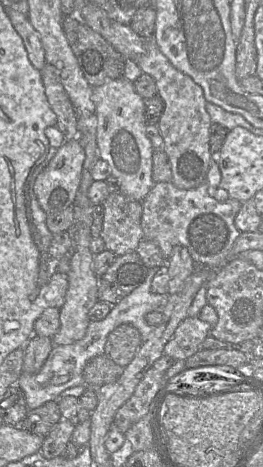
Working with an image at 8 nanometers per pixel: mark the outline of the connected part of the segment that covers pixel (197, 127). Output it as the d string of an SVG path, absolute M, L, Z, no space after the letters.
M153 37L146 39L146 52L136 60L143 73L154 78L164 110L157 127L164 142L164 152L170 162L172 182L179 189L198 187L206 180L211 164L209 130L212 124L206 111L203 89L194 80L176 69L160 51Z

